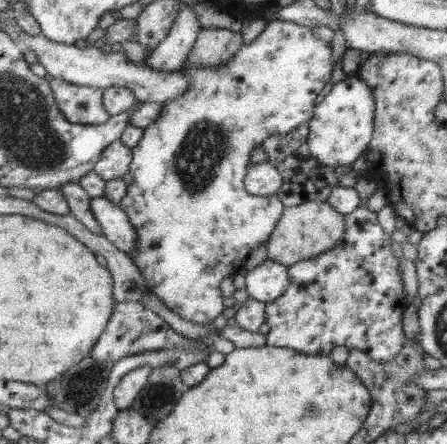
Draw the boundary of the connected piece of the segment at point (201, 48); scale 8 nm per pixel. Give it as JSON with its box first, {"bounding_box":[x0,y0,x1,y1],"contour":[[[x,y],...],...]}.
{"bounding_box":[186,28,244,67],"contour":[[[226,28],[201,29],[196,44],[189,54],[186,67],[215,67],[225,65],[240,50],[244,38],[240,31]]]}

